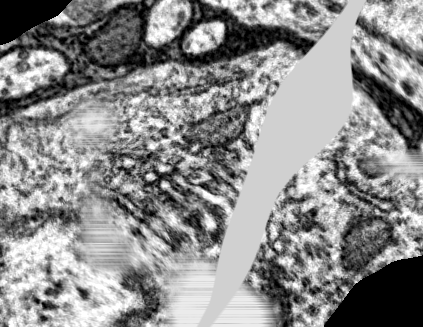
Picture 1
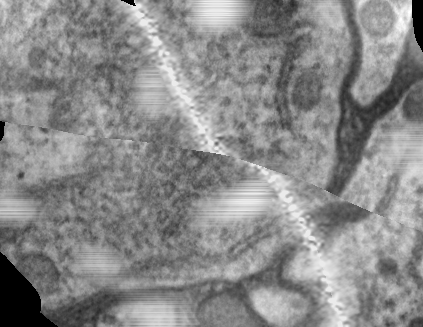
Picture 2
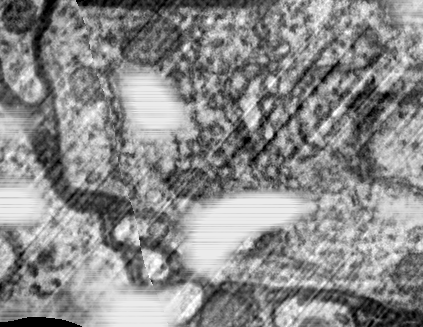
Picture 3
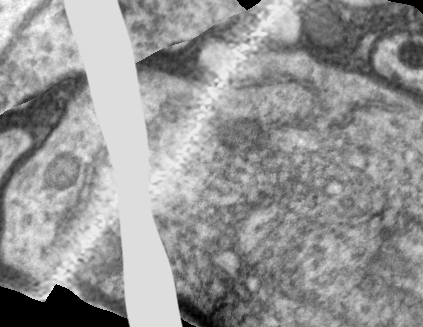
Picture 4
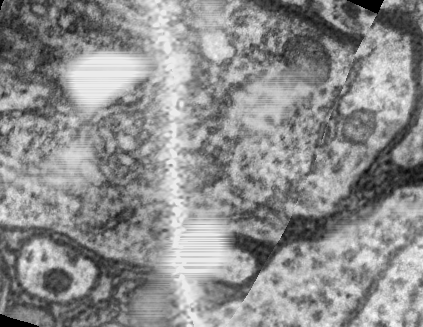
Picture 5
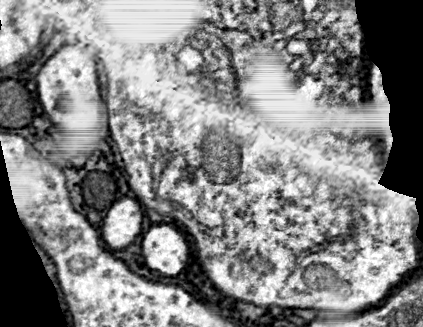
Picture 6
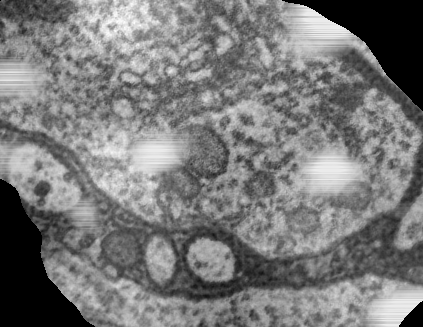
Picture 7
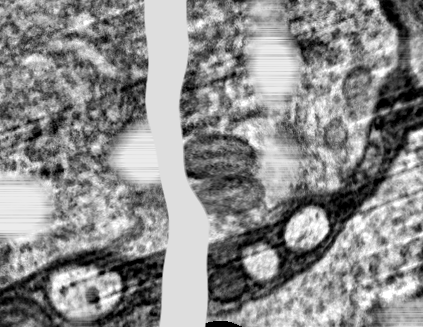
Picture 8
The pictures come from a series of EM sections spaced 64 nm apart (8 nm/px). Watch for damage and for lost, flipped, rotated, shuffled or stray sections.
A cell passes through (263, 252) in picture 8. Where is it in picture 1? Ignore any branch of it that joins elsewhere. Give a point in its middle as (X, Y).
(166, 20)

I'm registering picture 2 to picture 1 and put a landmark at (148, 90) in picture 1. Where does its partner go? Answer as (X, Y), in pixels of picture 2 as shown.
(230, 256)

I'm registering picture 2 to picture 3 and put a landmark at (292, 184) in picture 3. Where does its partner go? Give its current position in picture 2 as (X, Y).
(157, 182)

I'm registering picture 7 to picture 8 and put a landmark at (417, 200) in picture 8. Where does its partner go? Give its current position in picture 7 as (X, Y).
(323, 323)

